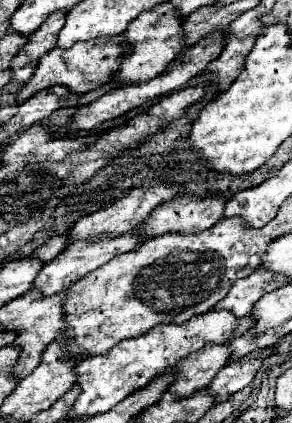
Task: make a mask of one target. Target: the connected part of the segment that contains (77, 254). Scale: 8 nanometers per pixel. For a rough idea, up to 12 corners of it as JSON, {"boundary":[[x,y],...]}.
{"boundary":[[136,233],[76,241],[46,263],[34,289],[64,291],[116,255],[140,245]]}

